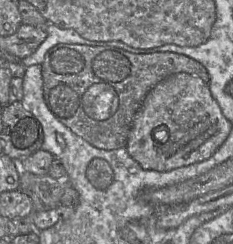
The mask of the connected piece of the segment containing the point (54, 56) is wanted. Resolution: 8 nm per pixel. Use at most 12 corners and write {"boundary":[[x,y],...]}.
{"boundary":[[57,44],[51,112],[96,148],[126,147],[147,93],[209,75],[172,52]]}

